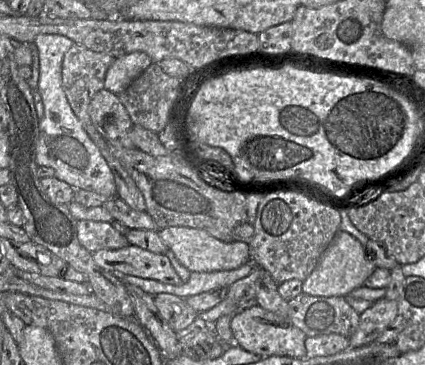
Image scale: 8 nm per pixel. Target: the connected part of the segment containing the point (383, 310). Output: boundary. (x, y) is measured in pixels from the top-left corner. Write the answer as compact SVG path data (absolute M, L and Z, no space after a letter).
M384 297L373 302L371 307L359 314L358 327L349 337L348 349L375 342L376 338L397 315L397 300L388 300Z

